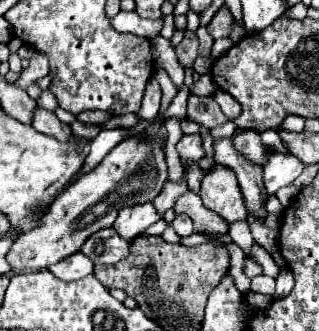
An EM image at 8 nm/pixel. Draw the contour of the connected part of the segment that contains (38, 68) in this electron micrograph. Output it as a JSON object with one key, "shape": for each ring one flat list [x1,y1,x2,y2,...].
{"shape":[[36,52,32,58,30,58,30,66,26,70,22,70,22,76,20,80,16,82,16,86,20,88,28,88,28,84,40,80,42,76,46,76,50,72,50,62,48,58,44,58,42,52]]}

